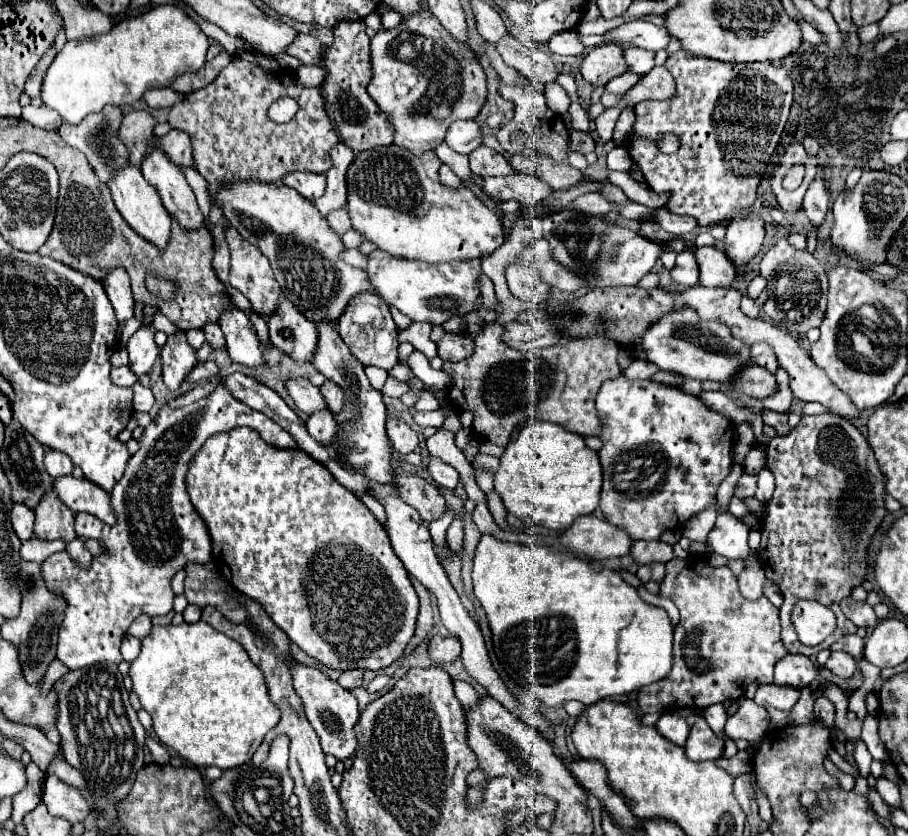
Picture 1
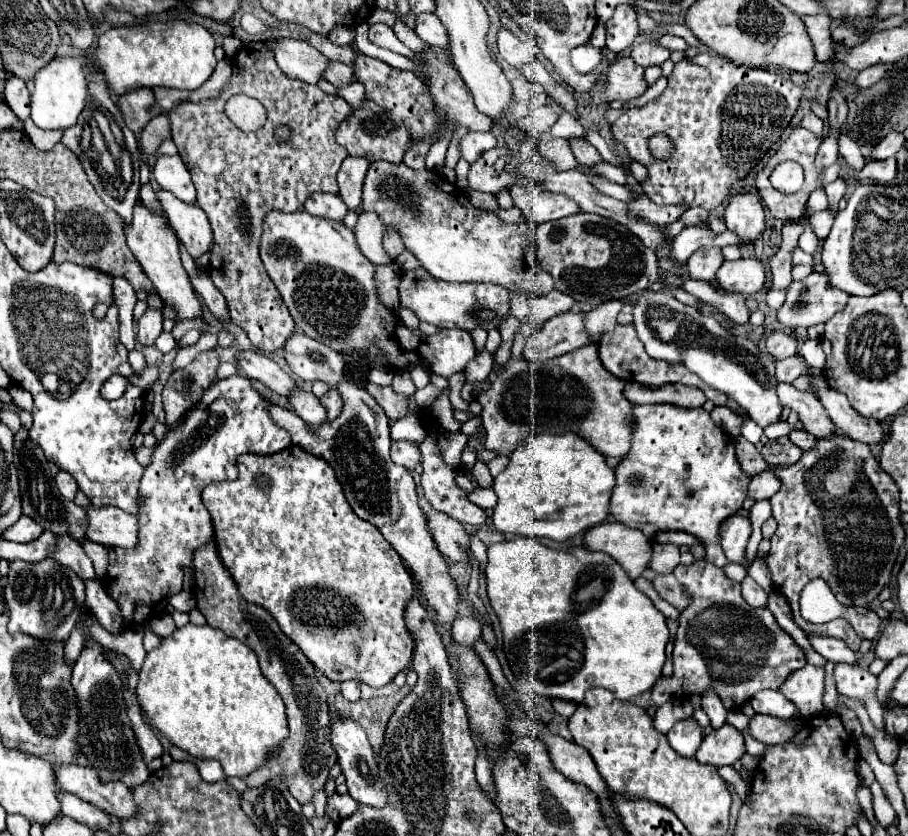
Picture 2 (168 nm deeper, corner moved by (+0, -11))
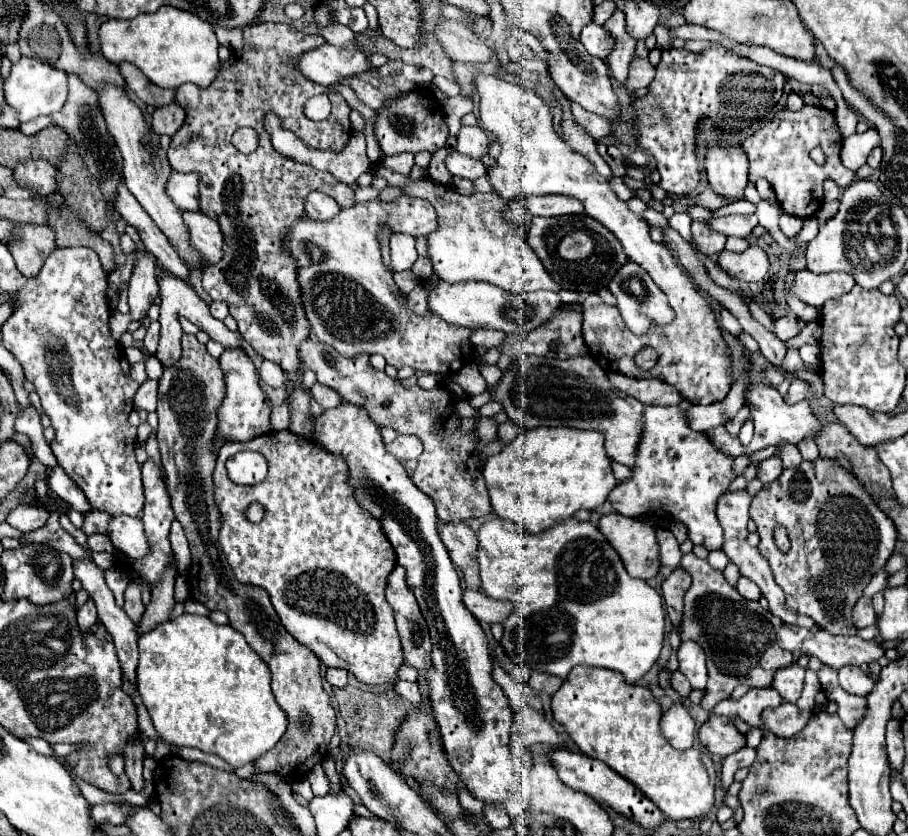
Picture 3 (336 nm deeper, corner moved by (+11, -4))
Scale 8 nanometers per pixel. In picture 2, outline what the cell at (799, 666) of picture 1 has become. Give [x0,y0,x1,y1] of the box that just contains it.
[780,665,826,715]

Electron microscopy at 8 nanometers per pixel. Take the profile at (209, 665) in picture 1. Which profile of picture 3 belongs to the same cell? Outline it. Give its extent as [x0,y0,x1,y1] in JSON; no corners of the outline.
[137,614,287,766]

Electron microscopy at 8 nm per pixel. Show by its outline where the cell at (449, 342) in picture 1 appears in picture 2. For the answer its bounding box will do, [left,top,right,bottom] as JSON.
[260,211,476,377]

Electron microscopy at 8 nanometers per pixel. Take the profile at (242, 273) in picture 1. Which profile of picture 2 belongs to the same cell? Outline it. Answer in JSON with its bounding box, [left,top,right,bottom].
[168,41,348,351]

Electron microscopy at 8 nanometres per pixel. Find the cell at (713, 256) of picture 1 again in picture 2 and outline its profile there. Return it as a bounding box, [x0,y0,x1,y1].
[716,259,764,295]

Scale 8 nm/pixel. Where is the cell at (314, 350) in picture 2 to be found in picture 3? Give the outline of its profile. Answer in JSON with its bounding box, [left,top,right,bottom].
[301,338,507,522]

